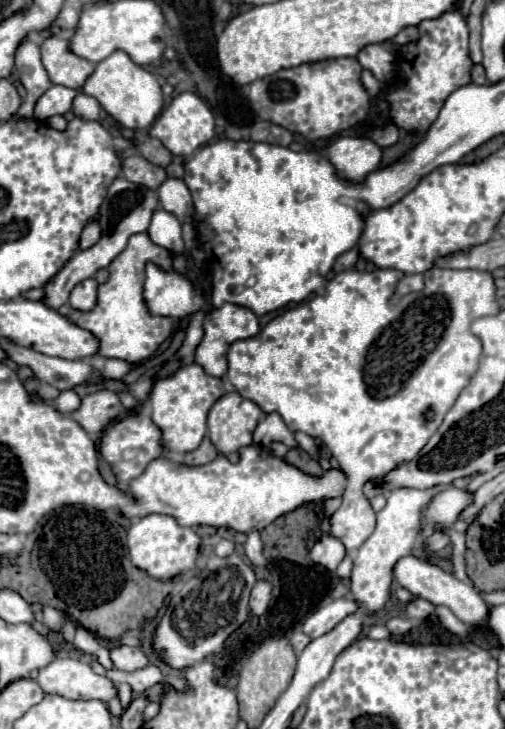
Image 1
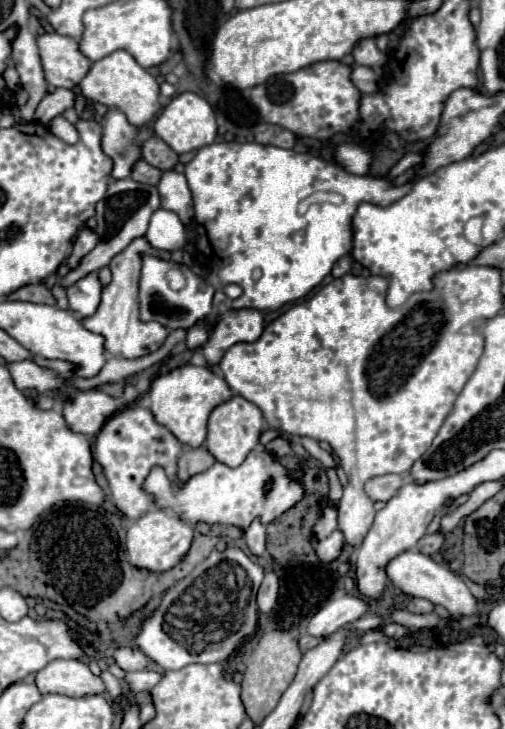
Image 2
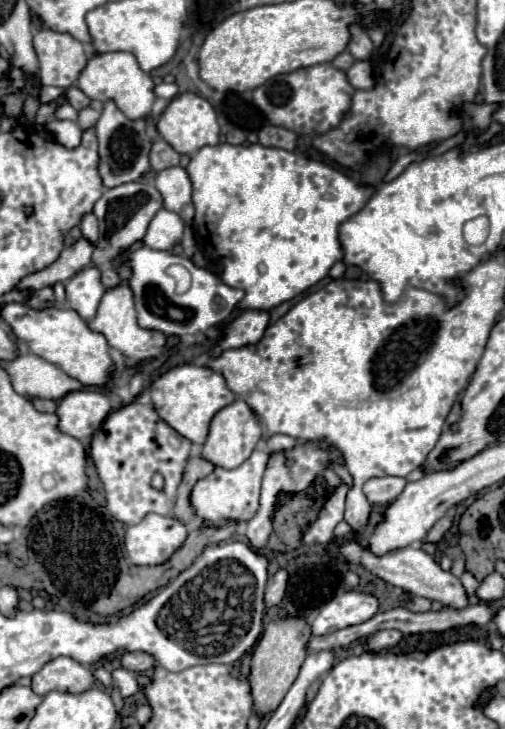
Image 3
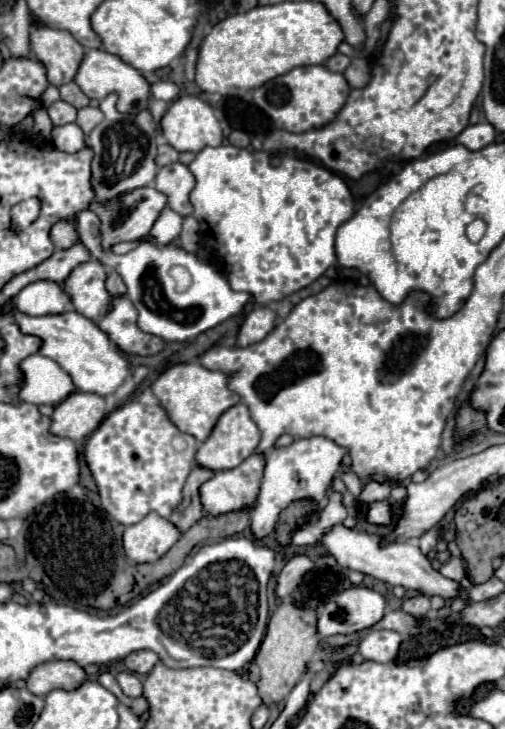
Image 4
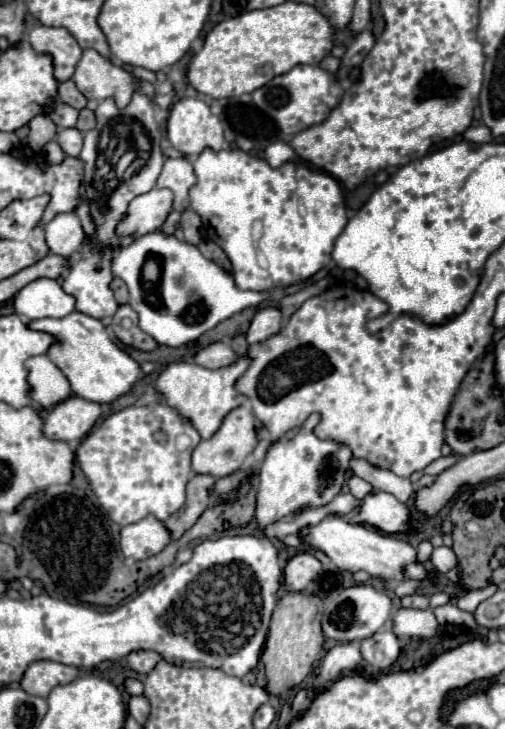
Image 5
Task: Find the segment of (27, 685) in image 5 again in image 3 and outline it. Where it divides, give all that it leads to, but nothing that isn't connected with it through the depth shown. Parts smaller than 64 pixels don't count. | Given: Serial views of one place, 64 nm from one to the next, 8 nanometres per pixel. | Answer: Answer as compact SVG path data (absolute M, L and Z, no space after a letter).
M54 658L32 676L32 690L40 696L52 690L82 694L94 686L96 678L92 676L92 670L72 658Z

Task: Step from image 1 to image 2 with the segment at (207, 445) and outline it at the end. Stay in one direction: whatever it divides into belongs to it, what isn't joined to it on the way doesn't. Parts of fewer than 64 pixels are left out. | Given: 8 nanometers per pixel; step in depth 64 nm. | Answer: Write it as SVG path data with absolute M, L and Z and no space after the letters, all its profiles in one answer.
M188 448L178 456L178 480L184 482L188 476L194 476L198 472L204 472L204 468L210 468L214 464L214 456L204 448Z

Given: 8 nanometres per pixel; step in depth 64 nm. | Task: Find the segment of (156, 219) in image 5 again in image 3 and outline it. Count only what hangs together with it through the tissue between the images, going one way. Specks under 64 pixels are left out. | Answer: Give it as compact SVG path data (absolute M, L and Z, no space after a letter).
M136 180L136 182L128 182L128 184L116 186L116 188L104 190L102 198L94 204L94 214L100 222L100 236L98 236L90 266L100 268L102 264L116 258L124 248L142 240L150 220L154 218L154 214L160 208L162 208L160 192L154 188L154 184L150 184L146 180Z

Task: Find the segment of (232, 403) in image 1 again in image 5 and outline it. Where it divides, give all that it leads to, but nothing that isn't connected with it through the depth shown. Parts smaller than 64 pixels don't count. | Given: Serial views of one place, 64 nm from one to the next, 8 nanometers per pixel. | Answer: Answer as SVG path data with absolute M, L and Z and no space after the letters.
M238 406L232 412L226 414L226 418L222 420L218 432L208 438L202 440L194 454L192 454L192 470L194 472L204 472L204 474L212 474L214 478L222 478L232 474L234 470L238 470L242 466L242 462L246 460L246 456L256 448L258 444L258 434L256 434L256 420L252 416L252 412L246 406Z

